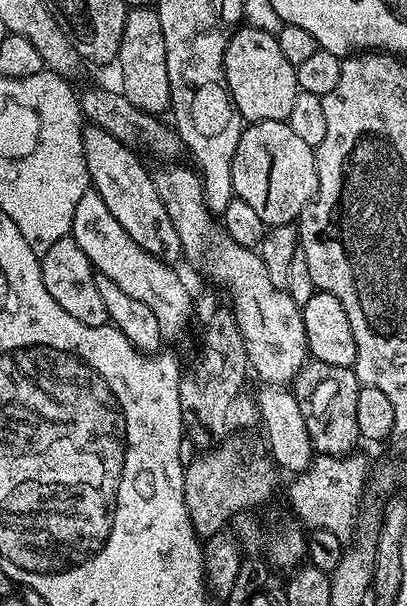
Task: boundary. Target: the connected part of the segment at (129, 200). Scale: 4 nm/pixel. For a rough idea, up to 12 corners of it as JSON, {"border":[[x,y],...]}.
{"border":[[84,128],[91,190],[169,265],[178,229],[137,152]]}

